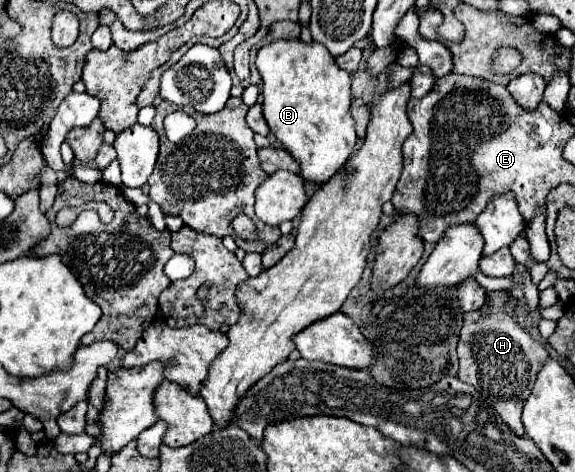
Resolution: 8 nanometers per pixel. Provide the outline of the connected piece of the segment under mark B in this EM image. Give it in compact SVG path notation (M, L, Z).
M300 39L270 43L256 57L256 67L262 75L266 123L284 149L300 163L298 175L304 183L322 185L344 171L358 141L350 115L352 77L334 63L324 45L308 45Z

